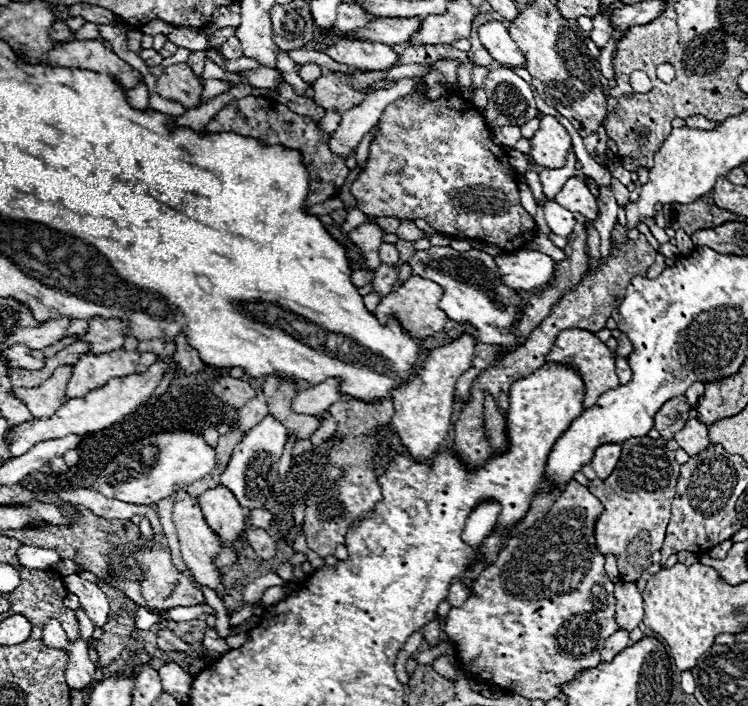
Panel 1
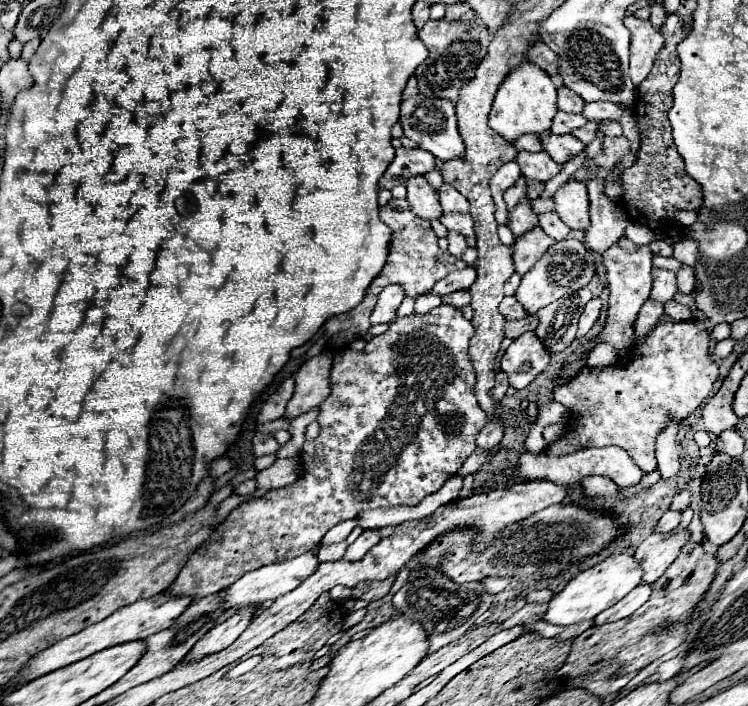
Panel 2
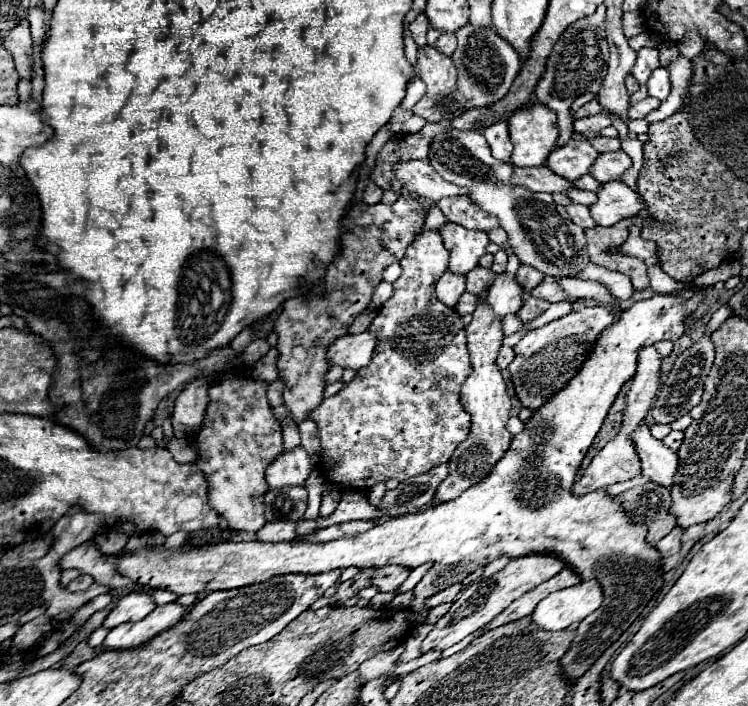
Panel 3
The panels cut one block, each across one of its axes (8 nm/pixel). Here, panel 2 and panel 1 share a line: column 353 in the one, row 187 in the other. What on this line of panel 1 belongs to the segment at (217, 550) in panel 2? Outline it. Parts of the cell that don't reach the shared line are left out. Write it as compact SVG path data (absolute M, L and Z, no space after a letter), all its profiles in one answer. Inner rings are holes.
M422 86L416 88L416 92L412 92L410 96L406 98L400 98L396 100L394 104L390 104L386 108L386 112L382 114L382 120L378 122L380 124L380 130L374 138L374 142L370 144L370 156L368 156L368 164L366 164L366 170L352 182L350 186L350 194L354 196L358 208L362 208L364 214L370 214L370 216L398 216L402 220L416 220L416 218L424 218L436 232L440 234L450 234L450 236L456 236L456 234L464 234L466 238L476 238L484 244L496 244L498 248L506 250L506 252L514 252L514 250L520 250L522 246L526 246L534 236L536 236L536 222L534 218L522 208L520 204L520 188L518 188L518 174L516 170L512 172L512 166L506 158L506 154L500 150L500 146L496 146L492 142L492 132L490 128L486 126L484 118L480 112L474 110L474 106L466 100L462 100L458 94L450 94L450 96L444 96L436 102L424 102L424 96L418 96L418 90Z

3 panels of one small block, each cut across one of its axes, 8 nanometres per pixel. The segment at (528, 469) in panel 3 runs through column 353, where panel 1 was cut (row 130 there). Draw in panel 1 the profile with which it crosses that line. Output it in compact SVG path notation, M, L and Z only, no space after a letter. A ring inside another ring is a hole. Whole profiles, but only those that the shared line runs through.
M542 116L540 128L530 138L530 156L544 168L560 168L566 162L566 154L572 148L570 134L554 116Z

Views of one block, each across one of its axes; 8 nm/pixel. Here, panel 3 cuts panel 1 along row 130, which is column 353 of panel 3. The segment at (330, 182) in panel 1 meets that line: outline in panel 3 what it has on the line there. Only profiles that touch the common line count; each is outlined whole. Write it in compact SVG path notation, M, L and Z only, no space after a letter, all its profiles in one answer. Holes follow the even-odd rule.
M402 192L392 206L356 202L350 208L350 216L344 220L348 226L342 236L340 258L326 270L326 294L324 296L298 296L284 302L276 320L278 334L278 378L284 380L284 404L292 412L296 422L302 422L314 406L322 402L324 376L330 370L326 350L340 336L348 334L354 318L364 312L372 300L374 288L382 282L386 266L400 262L408 244L424 226L424 206L418 198Z

